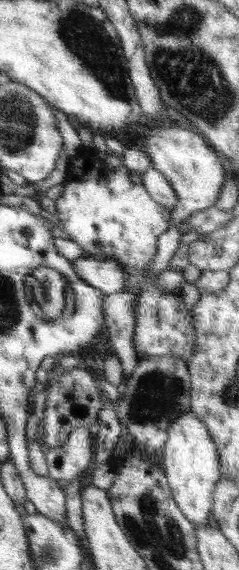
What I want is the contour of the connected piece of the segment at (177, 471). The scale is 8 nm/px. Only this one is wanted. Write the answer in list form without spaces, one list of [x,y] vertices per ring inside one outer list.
[[[191,412],[179,414],[167,429],[167,441],[162,454],[163,474],[177,506],[195,528],[207,525],[213,507],[213,489],[215,483],[221,479],[220,454],[207,425]]]

